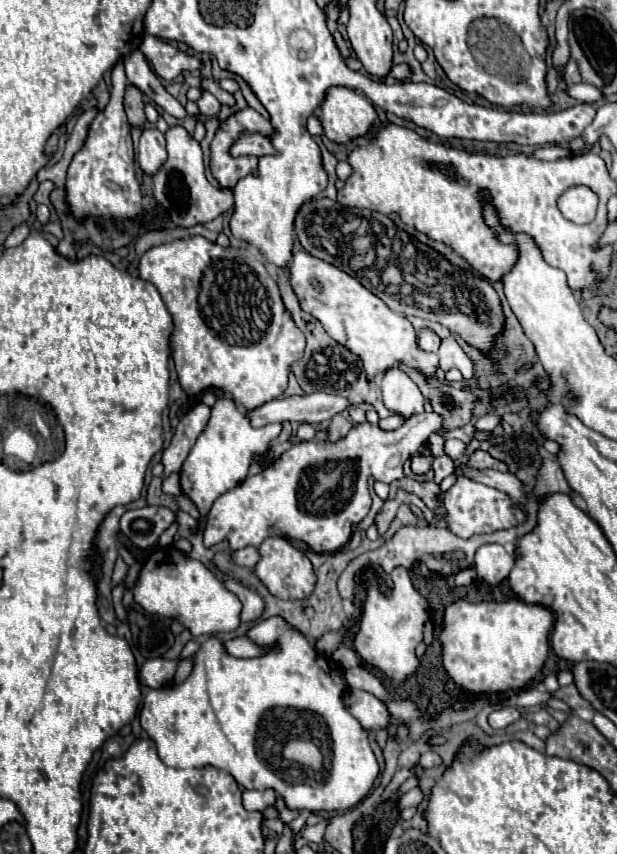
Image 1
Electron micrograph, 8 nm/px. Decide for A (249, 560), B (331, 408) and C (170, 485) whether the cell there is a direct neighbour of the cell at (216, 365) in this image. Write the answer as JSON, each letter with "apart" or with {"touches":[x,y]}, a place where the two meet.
{"A":"apart","B":{"touches":[264,403]},"C":"apart"}

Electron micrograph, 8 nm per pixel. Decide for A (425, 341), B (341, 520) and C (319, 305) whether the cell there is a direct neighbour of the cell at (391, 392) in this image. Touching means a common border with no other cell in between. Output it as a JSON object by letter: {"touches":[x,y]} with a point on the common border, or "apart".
{"A":"apart","B":{"touches":[414,414]},"C":{"touches":[388,368]}}

